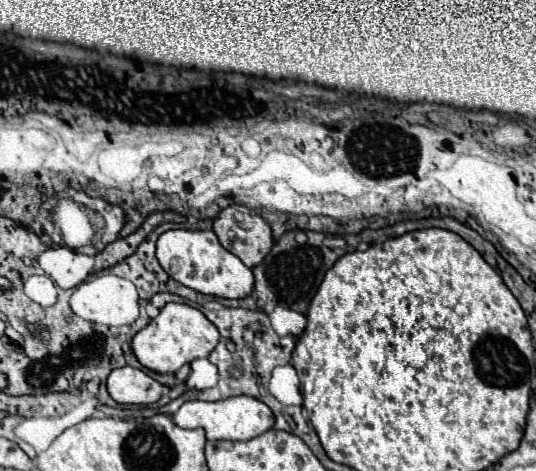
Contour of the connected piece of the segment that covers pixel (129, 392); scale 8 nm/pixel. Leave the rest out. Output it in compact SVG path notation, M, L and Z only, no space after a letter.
M133 366L115 368L107 378L107 390L119 404L153 404L163 394L163 384Z

